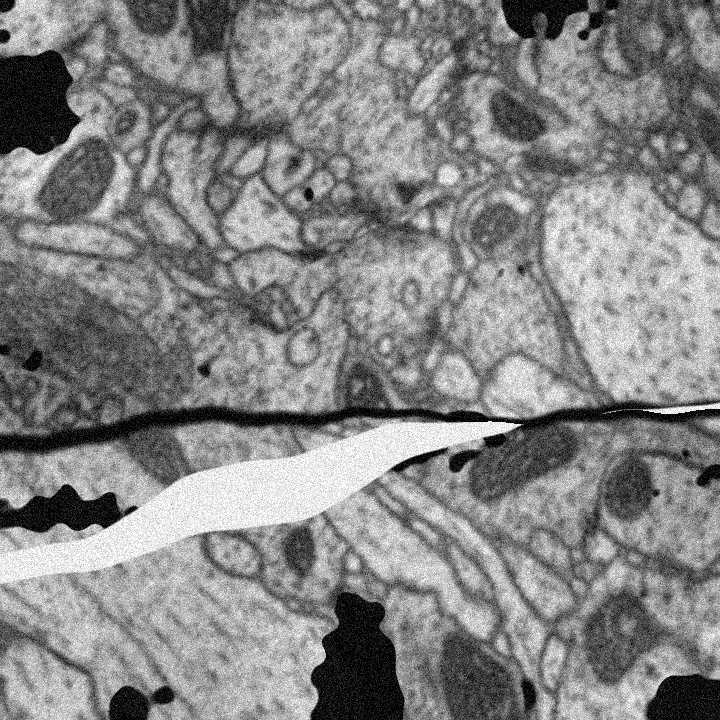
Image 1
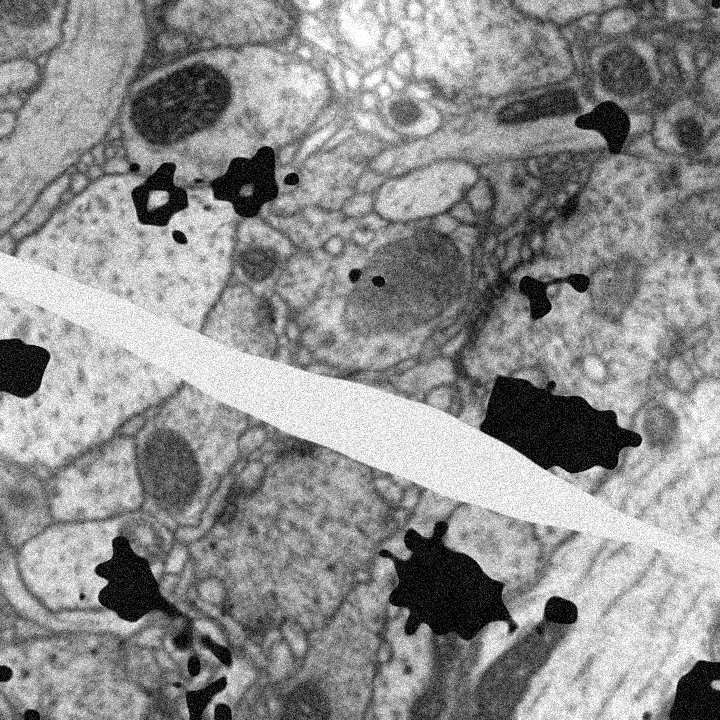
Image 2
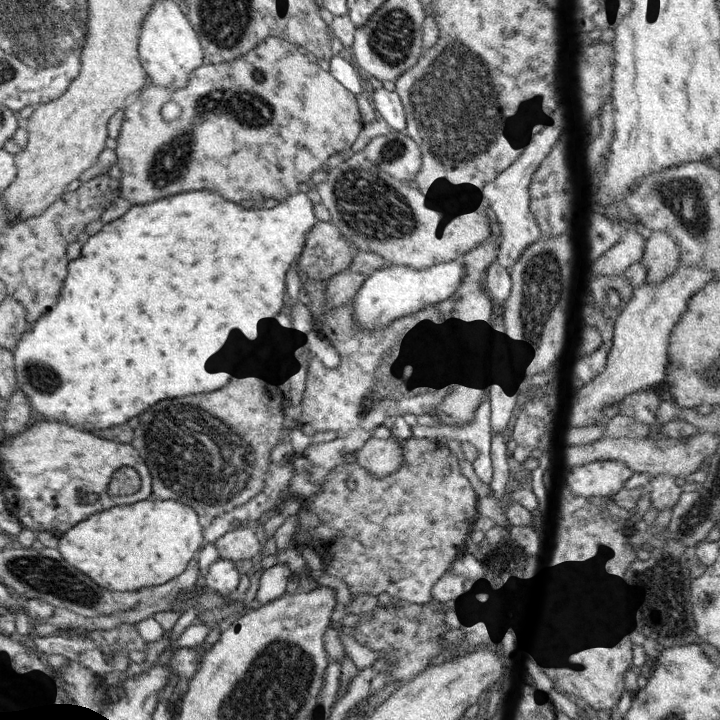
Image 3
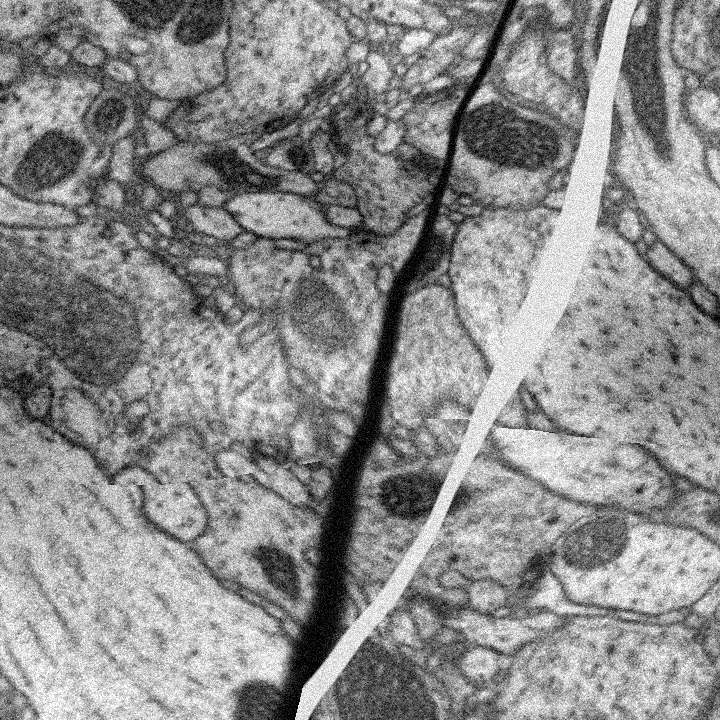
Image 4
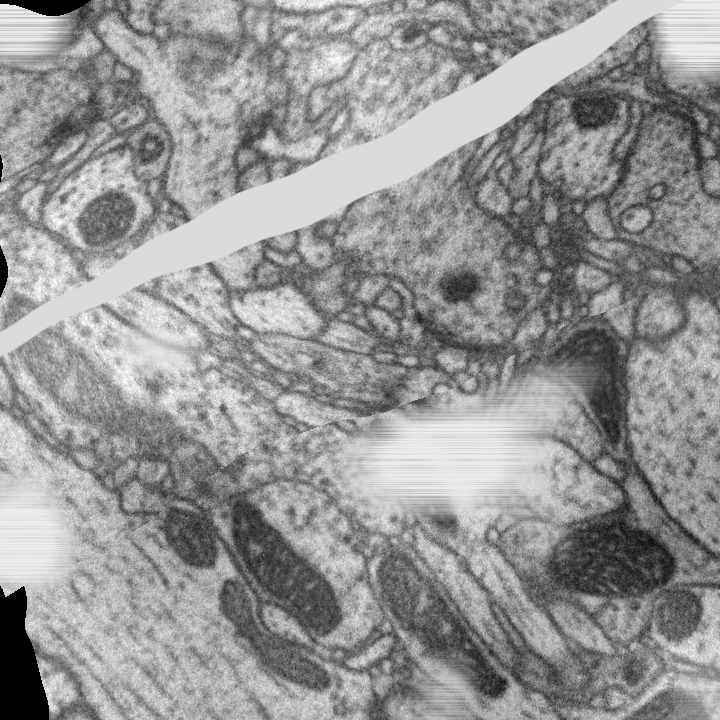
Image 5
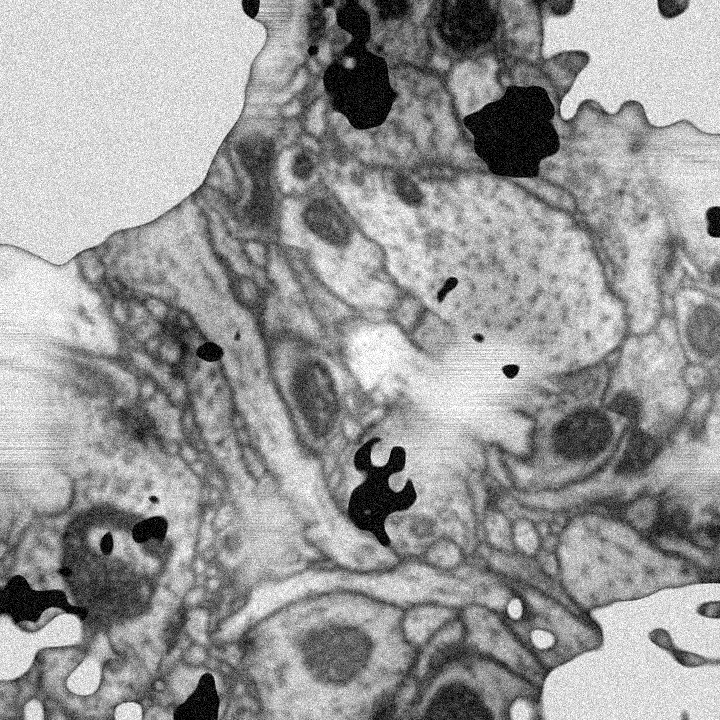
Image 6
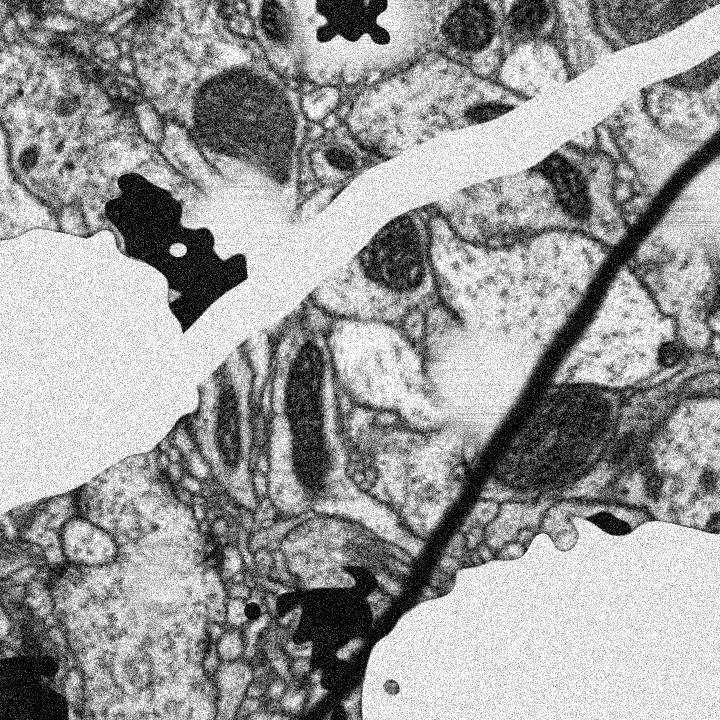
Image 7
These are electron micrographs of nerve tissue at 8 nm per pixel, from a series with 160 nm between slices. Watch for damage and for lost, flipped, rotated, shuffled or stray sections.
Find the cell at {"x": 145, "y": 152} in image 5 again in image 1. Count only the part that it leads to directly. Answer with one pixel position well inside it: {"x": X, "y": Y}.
{"x": 132, "y": 127}

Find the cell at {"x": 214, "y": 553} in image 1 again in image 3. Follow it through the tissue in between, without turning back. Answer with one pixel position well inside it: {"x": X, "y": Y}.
{"x": 602, "y": 478}

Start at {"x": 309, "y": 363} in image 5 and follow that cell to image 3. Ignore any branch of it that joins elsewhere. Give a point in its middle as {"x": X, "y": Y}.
{"x": 384, "y": 374}

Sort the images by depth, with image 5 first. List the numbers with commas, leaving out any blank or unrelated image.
5, 1, 4, 2, 3, 7, 6

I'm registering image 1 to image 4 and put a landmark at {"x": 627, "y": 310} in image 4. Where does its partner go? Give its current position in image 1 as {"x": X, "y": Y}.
{"x": 661, "y": 274}

